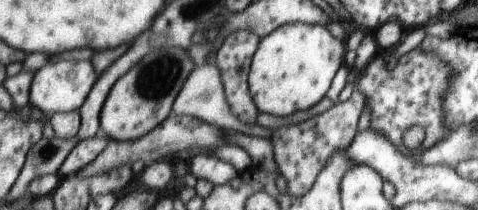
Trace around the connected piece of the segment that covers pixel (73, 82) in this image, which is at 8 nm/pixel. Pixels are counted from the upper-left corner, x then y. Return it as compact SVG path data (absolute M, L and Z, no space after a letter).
M59 60L55 63L49 62L37 70L37 75L33 79L30 105L37 107L50 117L59 112L80 110L99 80L100 76L95 73L91 61Z

